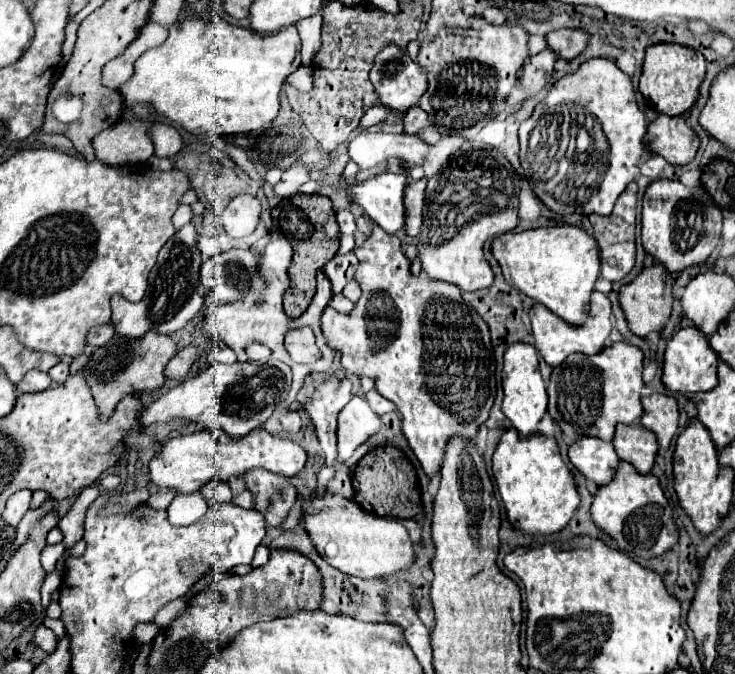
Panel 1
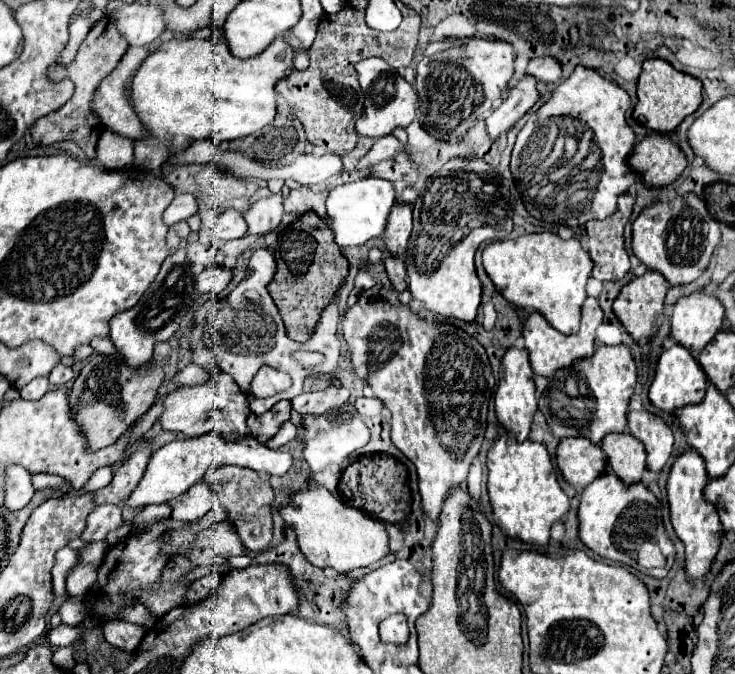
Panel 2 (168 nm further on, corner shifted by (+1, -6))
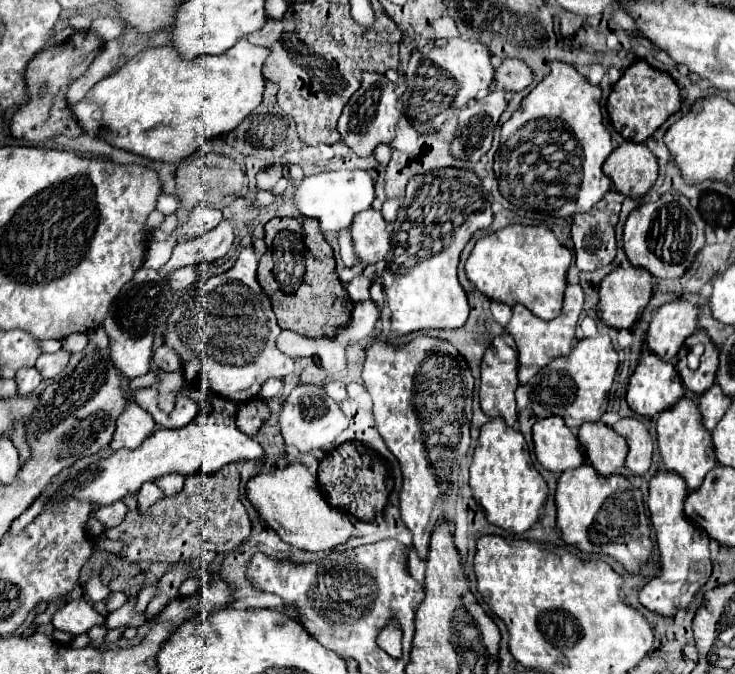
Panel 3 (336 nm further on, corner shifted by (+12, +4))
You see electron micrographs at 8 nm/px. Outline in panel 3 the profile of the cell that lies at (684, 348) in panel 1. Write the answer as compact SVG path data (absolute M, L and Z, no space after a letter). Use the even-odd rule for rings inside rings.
M648 354L630 378L626 400L634 412L654 416L674 406L684 392L686 388L682 386L676 366L656 358L656 354Z

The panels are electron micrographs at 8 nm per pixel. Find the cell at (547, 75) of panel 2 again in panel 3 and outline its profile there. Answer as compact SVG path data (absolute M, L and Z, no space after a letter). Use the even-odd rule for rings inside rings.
M510 58L504 60L502 66L496 70L494 80L496 80L496 88L520 92L532 84L532 72L528 70L526 62L518 62L518 58Z

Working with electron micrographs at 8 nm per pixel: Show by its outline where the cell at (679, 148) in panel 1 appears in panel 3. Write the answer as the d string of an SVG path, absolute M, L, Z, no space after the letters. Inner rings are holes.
M624 142L608 156L602 170L612 178L620 194L642 196L658 178L658 158L646 144Z

